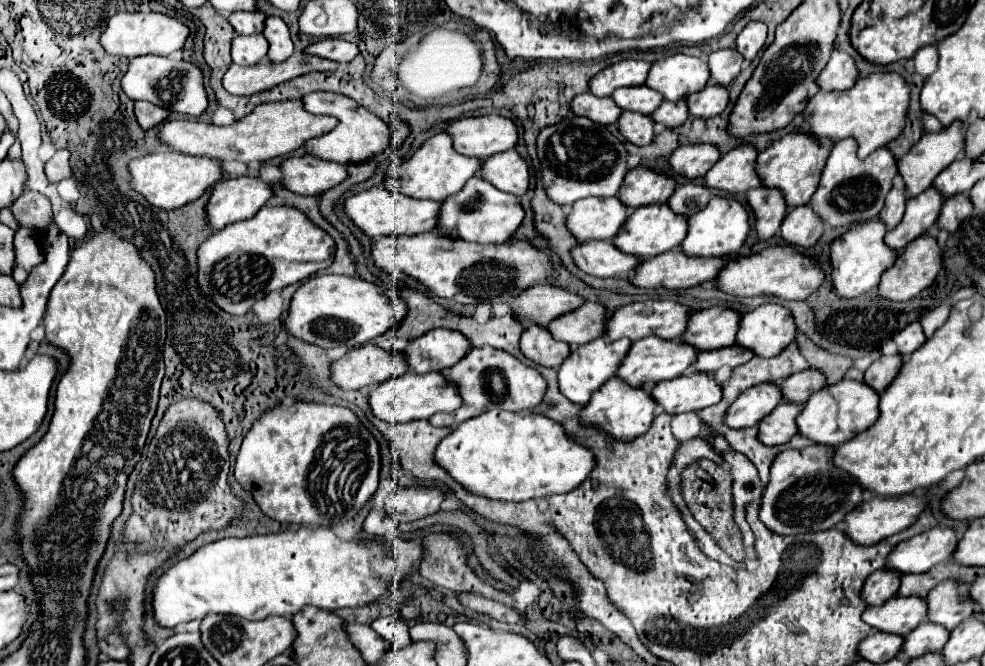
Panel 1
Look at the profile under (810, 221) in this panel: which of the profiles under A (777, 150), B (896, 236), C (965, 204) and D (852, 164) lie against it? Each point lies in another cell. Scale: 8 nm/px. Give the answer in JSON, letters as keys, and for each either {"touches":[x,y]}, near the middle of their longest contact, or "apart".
{"A":{"touches":[798,206]},"B":"apart","C":"apart","D":{"touches":[817,216]}}

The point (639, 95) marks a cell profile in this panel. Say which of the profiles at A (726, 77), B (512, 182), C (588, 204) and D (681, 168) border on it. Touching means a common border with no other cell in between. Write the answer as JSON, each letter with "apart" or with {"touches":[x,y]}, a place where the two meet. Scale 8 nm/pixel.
{"A":"apart","B":"apart","C":"apart","D":"apart"}

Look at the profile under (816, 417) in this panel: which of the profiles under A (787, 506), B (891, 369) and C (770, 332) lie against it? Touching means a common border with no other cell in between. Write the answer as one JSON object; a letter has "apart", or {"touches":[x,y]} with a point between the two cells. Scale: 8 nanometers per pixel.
{"A":{"touches":[825,445]},"B":{"touches":[871,388]},"C":"apart"}

